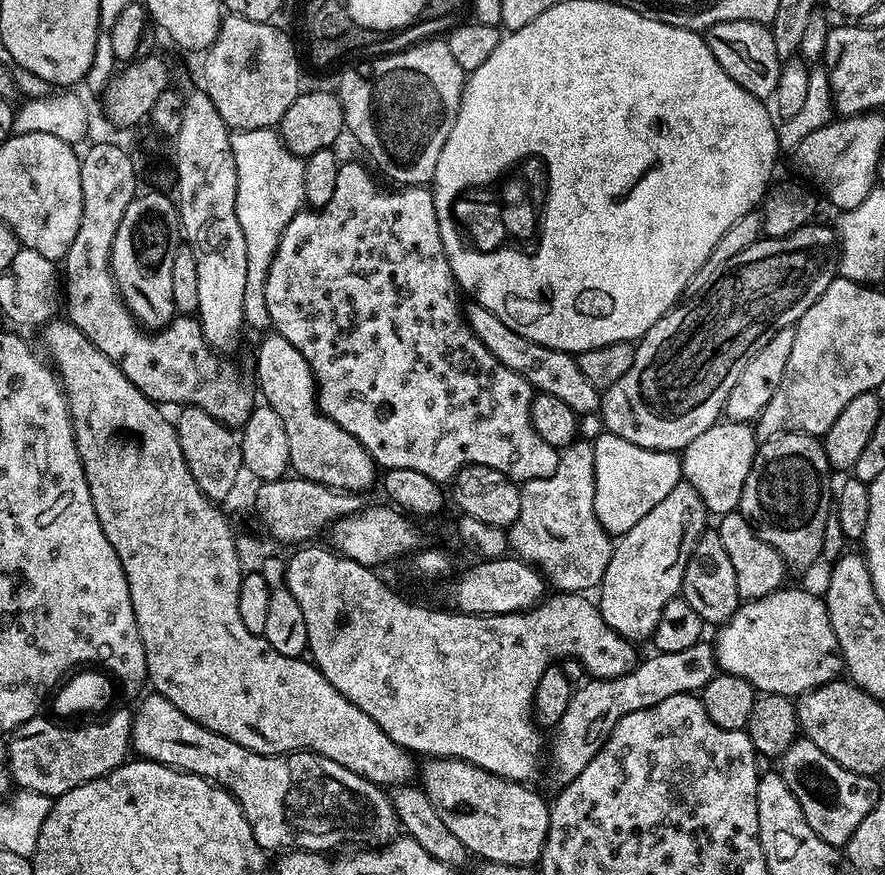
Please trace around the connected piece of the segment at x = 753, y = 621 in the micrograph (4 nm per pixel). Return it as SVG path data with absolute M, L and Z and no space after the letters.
M781 586L777 592L766 594L757 600L746 600L736 609L735 614L715 629L716 663L720 672L729 672L738 678L746 678L757 693L772 693L791 698L799 698L818 686L837 679L844 668L840 657L838 638L834 626L830 626L828 605L819 595L804 588Z

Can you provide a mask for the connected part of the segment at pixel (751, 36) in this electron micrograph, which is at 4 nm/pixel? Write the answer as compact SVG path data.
M727 20L710 26L703 37L718 66L722 66L722 70L726 70L726 74L730 74L738 86L761 98L771 97L775 93L782 61L775 50L769 25L759 24L757 20Z

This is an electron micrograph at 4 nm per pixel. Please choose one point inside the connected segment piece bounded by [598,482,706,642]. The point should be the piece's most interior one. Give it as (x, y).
(648, 563)

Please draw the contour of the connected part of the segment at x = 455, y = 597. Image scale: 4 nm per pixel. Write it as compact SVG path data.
M519 558L481 559L468 568L452 584L452 604L465 616L497 616L511 612L527 612L545 599L546 581L538 568Z

